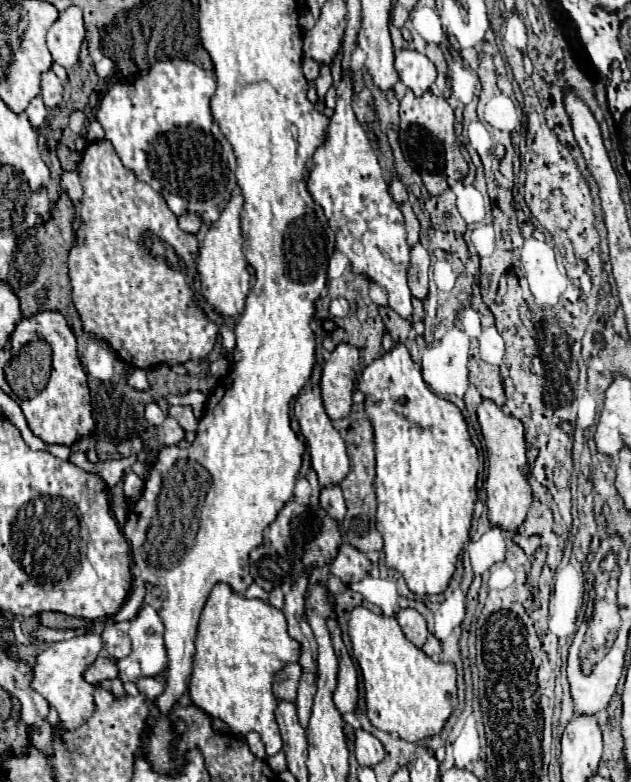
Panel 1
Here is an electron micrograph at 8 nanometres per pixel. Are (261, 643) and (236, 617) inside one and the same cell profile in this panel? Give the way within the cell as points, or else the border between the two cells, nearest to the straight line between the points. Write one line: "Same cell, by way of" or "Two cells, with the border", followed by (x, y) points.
Same cell, by way of (259, 644)

